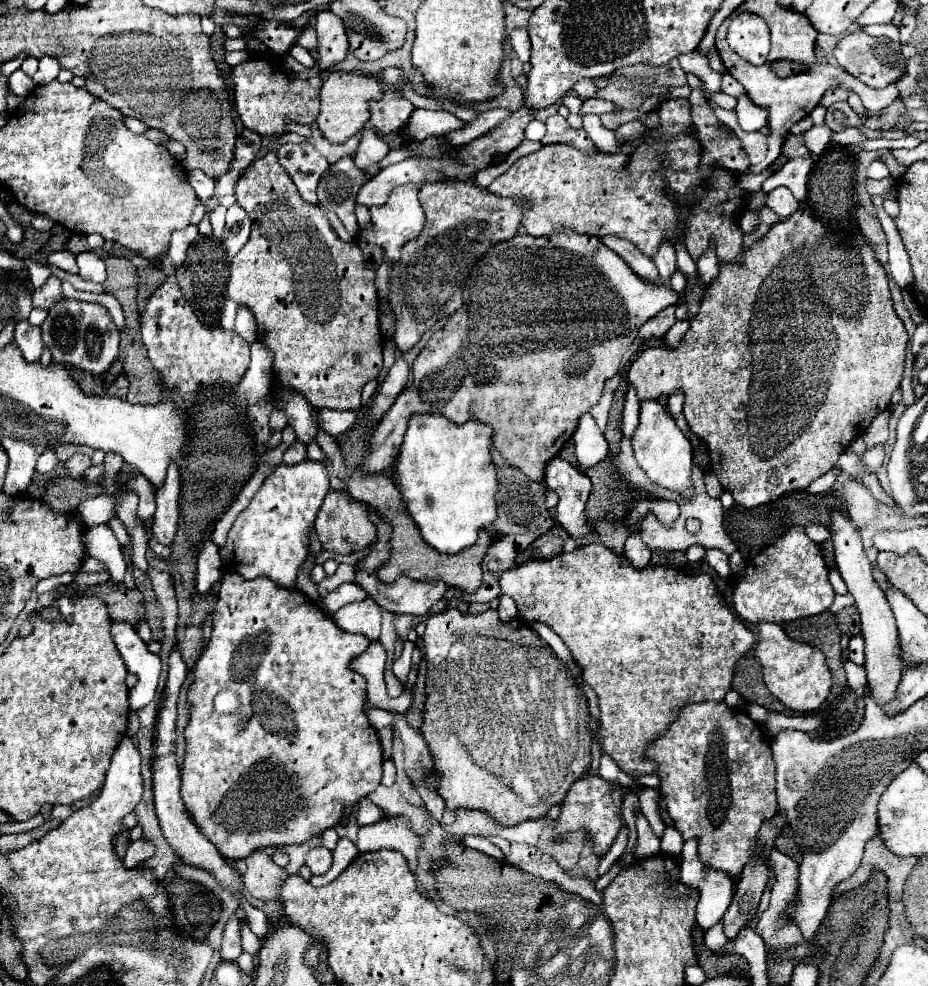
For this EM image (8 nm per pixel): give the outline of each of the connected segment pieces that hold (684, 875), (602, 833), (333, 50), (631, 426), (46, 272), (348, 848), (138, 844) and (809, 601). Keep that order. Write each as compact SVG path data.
M688 839L684 843L680 867L682 883L686 883L688 887L696 887L700 891L696 917L698 925L706 931L714 923L718 923L726 913L734 895L734 881L728 873L716 871L706 863L700 863L696 839Z
M586 775L582 777L580 781L576 781L564 803L562 803L562 813L560 813L560 821L558 821L558 831L560 833L566 833L566 831L574 831L574 829L580 829L584 827L594 839L596 839L596 847L594 847L594 853L596 855L602 855L610 849L610 845L614 843L616 839L616 833L618 829L622 827L622 815L620 815L620 807L622 807L622 797L624 793L620 791L612 791L608 787L608 781L604 781L602 777L598 775Z
M320 11L316 15L316 33L318 33L318 69L328 69L334 63L342 61L348 51L348 37L344 23L338 15L326 11Z
M628 387L626 403L624 403L624 417L622 417L622 433L624 437L632 437L640 421L640 399L636 395L634 387Z
M24 259L24 265L28 267L28 273L30 273L30 281L34 287L42 285L48 277L50 277L50 267L42 261L36 261L36 259Z
M340 838L336 848L332 851L332 866L324 875L312 875L310 883L315 887L327 885L359 855L355 844L348 838Z
M144 839L134 841L134 843L130 845L126 857L124 857L124 865L126 865L126 869L136 867L140 861L148 859L152 853L154 853L154 845L152 845L152 843L148 843L148 841L144 841Z
M792 527L788 535L780 537L748 563L744 577L736 581L734 609L750 623L788 623L828 611L834 597L836 593L828 581L828 567L818 543L804 529Z

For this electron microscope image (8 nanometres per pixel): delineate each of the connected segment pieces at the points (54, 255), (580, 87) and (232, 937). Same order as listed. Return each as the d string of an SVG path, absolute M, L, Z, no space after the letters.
M52 251L48 255L48 263L50 265L56 265L58 269L62 271L68 271L68 273L78 273L78 265L76 265L76 259L70 251Z
M582 79L582 81L576 83L572 89L578 93L580 99L590 99L590 97L596 97L596 93L598 93L598 87L594 85L592 79Z
M232 917L226 927L224 927L224 935L222 935L222 944L220 947L220 955L223 960L235 962L238 959L238 955L242 953L242 947L240 947L240 919L238 917Z

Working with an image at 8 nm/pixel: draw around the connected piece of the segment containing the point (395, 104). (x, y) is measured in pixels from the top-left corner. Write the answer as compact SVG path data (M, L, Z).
M392 87L382 91L380 99L370 101L370 125L382 133L394 133L406 125L412 111L414 105Z

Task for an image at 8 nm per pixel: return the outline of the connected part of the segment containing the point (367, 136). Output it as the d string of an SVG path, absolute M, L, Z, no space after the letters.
M364 129L362 139L360 139L360 147L358 147L356 155L354 155L356 167L364 171L370 165L380 163L386 155L388 155L388 145L372 129Z

